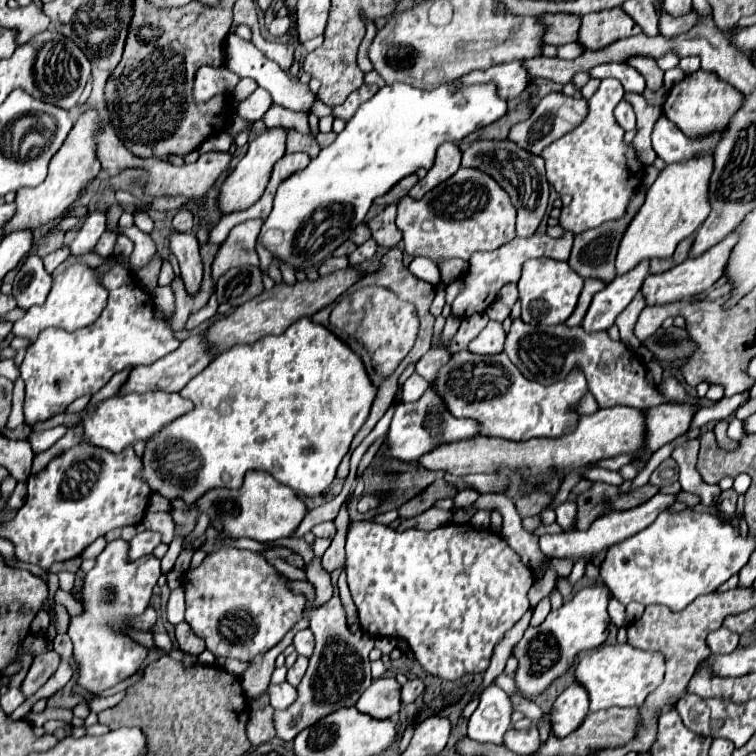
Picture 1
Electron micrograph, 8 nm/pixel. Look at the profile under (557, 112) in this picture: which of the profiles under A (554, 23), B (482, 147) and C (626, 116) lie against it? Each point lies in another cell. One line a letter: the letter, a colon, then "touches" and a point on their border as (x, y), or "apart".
A: apart
B: touches (523, 148)
C: apart

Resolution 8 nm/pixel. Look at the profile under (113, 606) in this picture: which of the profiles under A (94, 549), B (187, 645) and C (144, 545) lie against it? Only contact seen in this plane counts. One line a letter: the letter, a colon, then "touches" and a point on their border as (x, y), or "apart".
A: touches (102, 550)
B: apart
C: touches (128, 552)

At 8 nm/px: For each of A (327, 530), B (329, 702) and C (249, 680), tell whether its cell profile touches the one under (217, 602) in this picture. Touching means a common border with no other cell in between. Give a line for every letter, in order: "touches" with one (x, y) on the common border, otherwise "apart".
A: apart
B: touches (298, 593)
C: touches (277, 642)

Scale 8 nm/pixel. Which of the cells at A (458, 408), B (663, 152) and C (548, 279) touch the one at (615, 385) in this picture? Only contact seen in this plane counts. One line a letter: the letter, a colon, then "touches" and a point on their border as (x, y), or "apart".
A: touches (545, 384)
B: apart
C: touches (539, 324)

